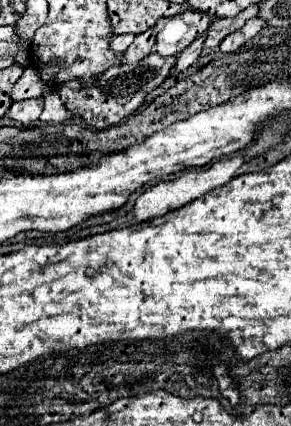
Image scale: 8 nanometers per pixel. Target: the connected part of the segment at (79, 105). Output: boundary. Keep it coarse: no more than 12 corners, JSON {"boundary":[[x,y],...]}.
{"boundary":[[150,53],[80,89],[58,93],[68,111],[102,131],[134,115],[166,81],[176,57]]}

